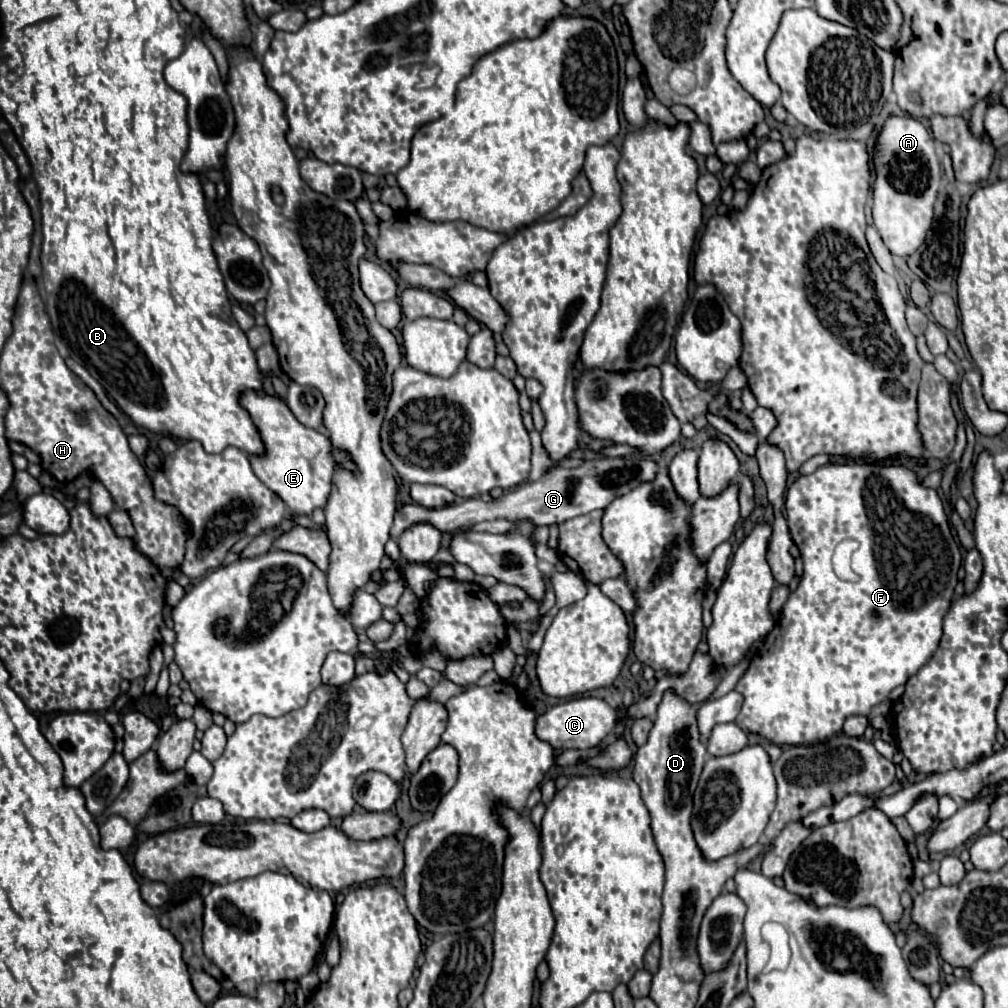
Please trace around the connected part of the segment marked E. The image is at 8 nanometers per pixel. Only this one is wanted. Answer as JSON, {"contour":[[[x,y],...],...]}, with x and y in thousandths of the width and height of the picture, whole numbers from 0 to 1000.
{"contour":[[[242,387],[238,391],[240,405],[248,411],[260,440],[260,450],[248,450],[248,460],[254,472],[272,486],[292,510],[310,510],[312,504],[321,504],[327,490],[327,476],[333,458],[351,466],[351,460],[341,448],[327,442],[327,437],[317,429],[298,421],[284,399],[272,391],[256,391],[254,387]]]}

